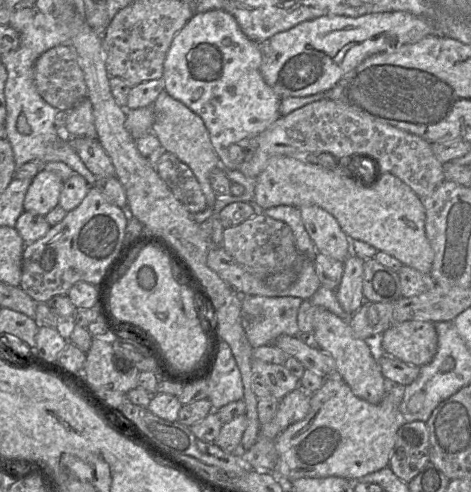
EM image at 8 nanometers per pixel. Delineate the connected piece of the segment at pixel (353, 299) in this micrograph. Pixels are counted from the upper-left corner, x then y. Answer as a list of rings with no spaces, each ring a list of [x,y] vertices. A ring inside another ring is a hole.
[[[351,254],[344,261],[341,282],[336,292],[337,300],[348,314],[354,314],[364,303],[363,275],[365,260]]]

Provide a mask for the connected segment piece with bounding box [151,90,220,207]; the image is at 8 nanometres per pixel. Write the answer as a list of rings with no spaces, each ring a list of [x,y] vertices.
[[[165,90],[158,95],[151,107],[154,112],[152,132],[159,139],[165,151],[171,152],[189,166],[200,184],[207,206],[213,207],[216,202],[216,195],[211,188],[210,174],[220,165],[203,120]]]

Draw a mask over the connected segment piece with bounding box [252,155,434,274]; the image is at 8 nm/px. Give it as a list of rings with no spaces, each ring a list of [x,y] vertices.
[[[283,155],[273,156],[268,160],[265,168],[261,171],[261,173],[255,178],[255,189],[252,201],[261,209],[268,209],[280,205],[294,206],[298,208],[303,206],[318,206],[327,211],[328,213],[330,213],[331,215],[333,215],[335,219],[338,221],[341,229],[351,239],[366,242],[367,244],[373,246],[377,251],[385,252],[393,256],[394,258],[398,259],[403,265],[412,267],[421,273],[430,274],[432,262],[434,259],[434,252],[432,250],[432,247],[430,246],[430,243],[425,233],[426,214],[425,214],[423,201],[413,192],[413,190],[409,186],[407,186],[399,178],[390,173],[379,175],[379,177],[376,178],[374,176],[369,177],[368,174],[363,170],[363,168],[358,167],[358,164],[356,163],[356,161],[358,160],[363,161],[368,159],[360,159],[357,157],[363,157],[363,156],[350,157],[355,161],[354,166],[353,165],[347,166],[347,163],[343,163],[337,165],[335,168],[329,169],[320,166],[318,164],[300,161],[298,159],[288,156],[283,156]]]

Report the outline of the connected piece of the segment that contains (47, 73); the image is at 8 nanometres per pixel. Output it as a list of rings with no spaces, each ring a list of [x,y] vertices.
[[[70,44],[55,46],[42,53],[34,65],[34,81],[40,96],[57,110],[71,110],[87,98],[87,87],[77,52]]]

